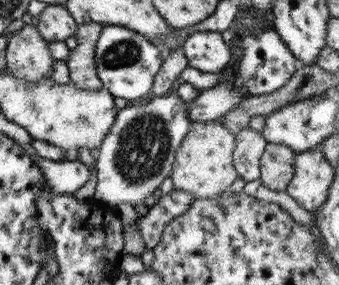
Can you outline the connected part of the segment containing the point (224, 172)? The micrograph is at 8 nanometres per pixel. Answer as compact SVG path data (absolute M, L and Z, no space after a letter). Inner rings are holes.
M220 121L191 122L189 132L186 133L180 147L175 153L170 177L176 190L186 192L194 199L220 197L221 193L229 191L230 185L239 178L233 164L235 135Z

